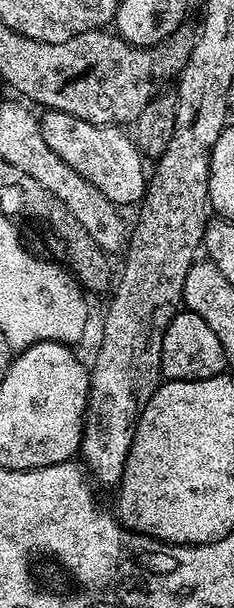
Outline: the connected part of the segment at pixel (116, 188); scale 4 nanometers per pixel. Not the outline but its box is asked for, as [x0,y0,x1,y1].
[39,109,146,207]

